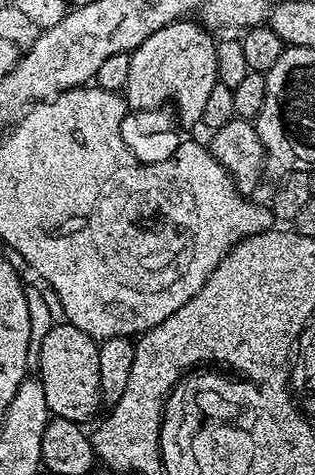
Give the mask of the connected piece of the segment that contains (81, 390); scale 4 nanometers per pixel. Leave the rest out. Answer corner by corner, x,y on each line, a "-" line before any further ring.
67,323
53,324
42,339
38,379
42,383
48,412
52,417
84,423
87,417
95,415
96,409
101,408
98,387
99,350
99,344
90,335

